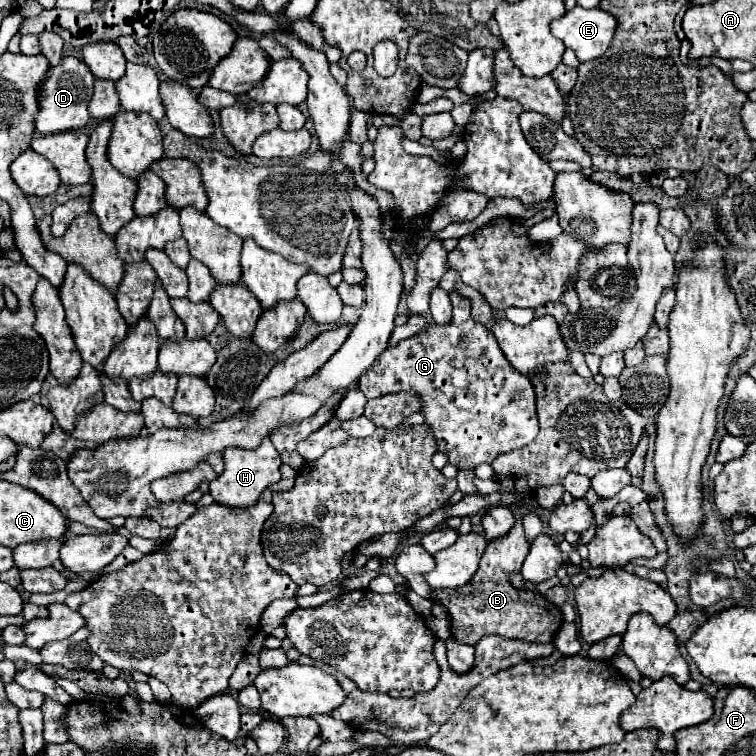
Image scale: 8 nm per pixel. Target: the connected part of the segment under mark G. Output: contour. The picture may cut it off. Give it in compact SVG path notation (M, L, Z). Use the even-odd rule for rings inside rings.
M457 290L449 292L449 298L453 302L453 324L429 326L419 334L387 348L381 354L379 364L359 378L359 388L367 400L401 390L415 390L421 398L421 414L425 416L425 424L437 440L437 452L445 454L449 464L461 470L477 468L483 462L491 464L495 456L527 446L537 438L539 422L535 412L535 392L529 378L517 374L513 366L509 366L509 360L501 354L493 334L471 318L469 298L461 298Z

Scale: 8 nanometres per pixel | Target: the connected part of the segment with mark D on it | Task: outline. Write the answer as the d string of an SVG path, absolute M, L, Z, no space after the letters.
M63 56L57 66L49 68L49 74L39 88L39 112L35 114L35 132L37 134L57 134L65 130L83 128L89 122L87 106L93 96L93 72L85 66L81 58Z

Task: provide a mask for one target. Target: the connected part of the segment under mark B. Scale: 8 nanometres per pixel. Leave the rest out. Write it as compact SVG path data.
M517 516L517 522L507 536L489 542L469 586L463 586L461 590L431 590L431 600L445 606L449 614L453 640L461 644L477 644L485 634L497 634L525 642L553 642L563 624L561 610L545 596L511 584L511 574L521 570L527 552L529 542L523 534L521 516Z

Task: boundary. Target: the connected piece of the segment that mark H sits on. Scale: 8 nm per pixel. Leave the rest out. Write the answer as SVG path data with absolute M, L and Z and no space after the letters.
M265 438L261 442L261 446L255 450L229 448L229 450L225 450L223 460L225 460L225 472L209 484L211 496L221 506L229 506L233 510L247 510L249 506L255 506L259 502L265 488L269 488L271 484L281 480L281 472L279 472L281 456L269 438Z

